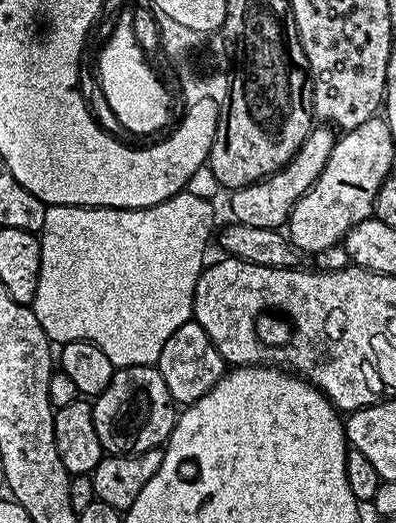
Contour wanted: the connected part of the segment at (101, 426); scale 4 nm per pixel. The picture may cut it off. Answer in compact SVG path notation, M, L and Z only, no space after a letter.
M155 365L117 368L106 391L99 393L91 406L94 431L98 431L98 439L108 455L130 455L161 448L172 434L178 416L178 406L172 400L170 387L166 387L166 379L162 379Z

